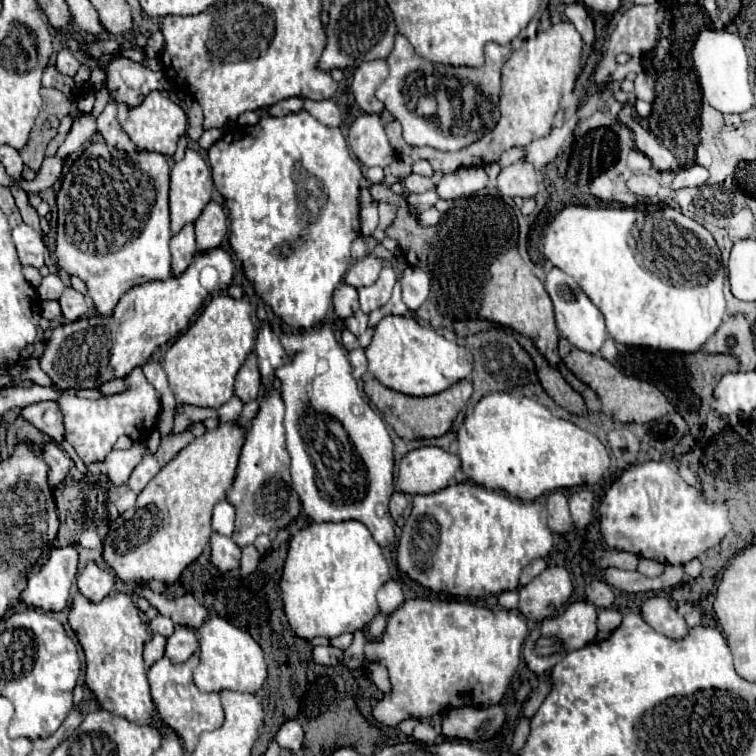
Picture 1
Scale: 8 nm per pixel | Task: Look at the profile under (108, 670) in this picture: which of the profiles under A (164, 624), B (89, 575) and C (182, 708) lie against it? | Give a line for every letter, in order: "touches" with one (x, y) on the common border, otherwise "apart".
A: touches (148, 627)
B: touches (92, 600)
C: touches (151, 695)

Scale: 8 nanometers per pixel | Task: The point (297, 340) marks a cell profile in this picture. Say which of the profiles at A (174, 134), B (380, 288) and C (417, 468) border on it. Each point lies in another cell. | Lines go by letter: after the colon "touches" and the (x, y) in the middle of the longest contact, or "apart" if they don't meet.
A: apart
B: apart
C: touches (394, 476)

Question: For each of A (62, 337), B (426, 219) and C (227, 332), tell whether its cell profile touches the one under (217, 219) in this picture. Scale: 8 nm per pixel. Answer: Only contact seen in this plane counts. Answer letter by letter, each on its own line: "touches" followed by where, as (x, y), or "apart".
A: touches (196, 246)
B: apart
C: apart

